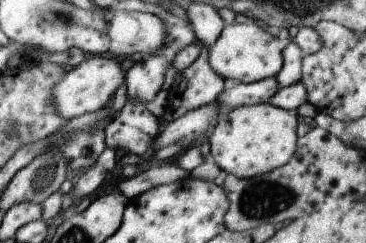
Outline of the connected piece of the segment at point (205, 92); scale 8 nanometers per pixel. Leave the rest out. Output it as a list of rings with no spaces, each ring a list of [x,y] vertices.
[[[203,47],[197,60],[182,72],[182,81],[173,89],[171,111],[175,119],[214,103],[224,91],[224,81],[211,70],[208,49]]]

